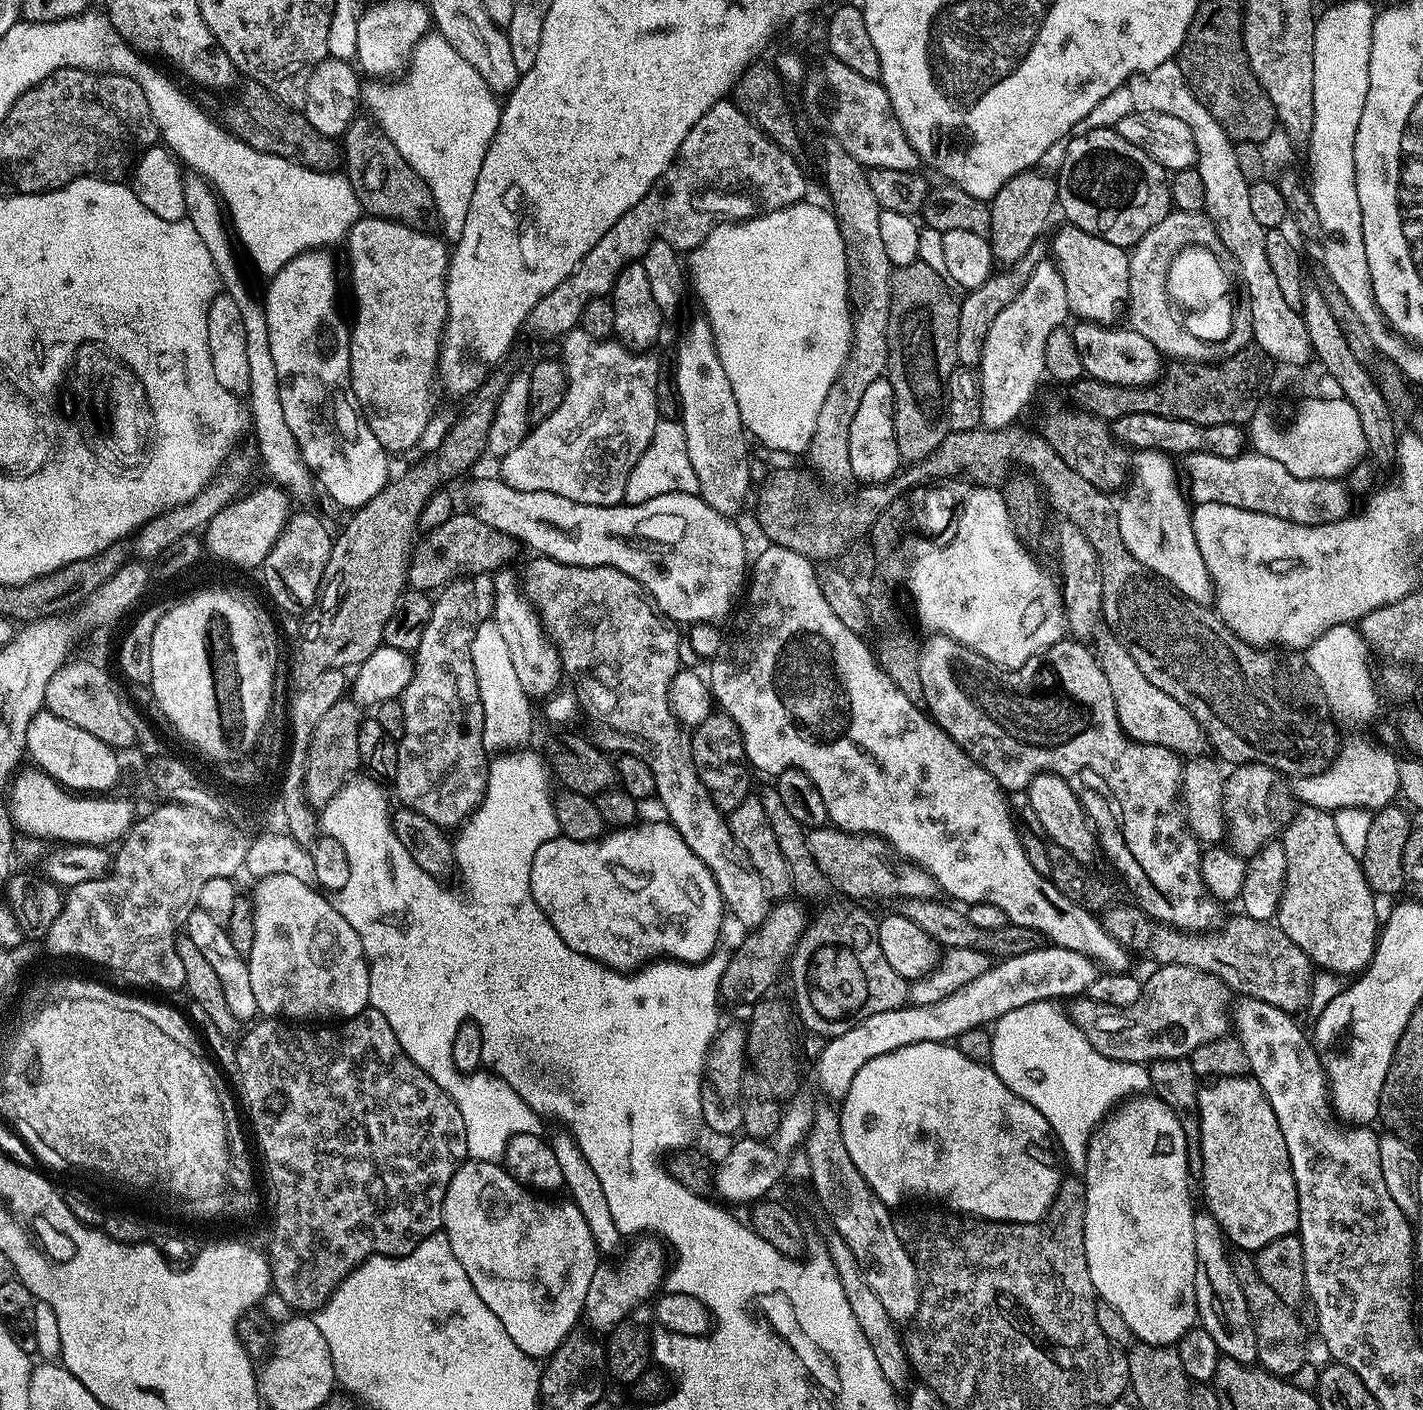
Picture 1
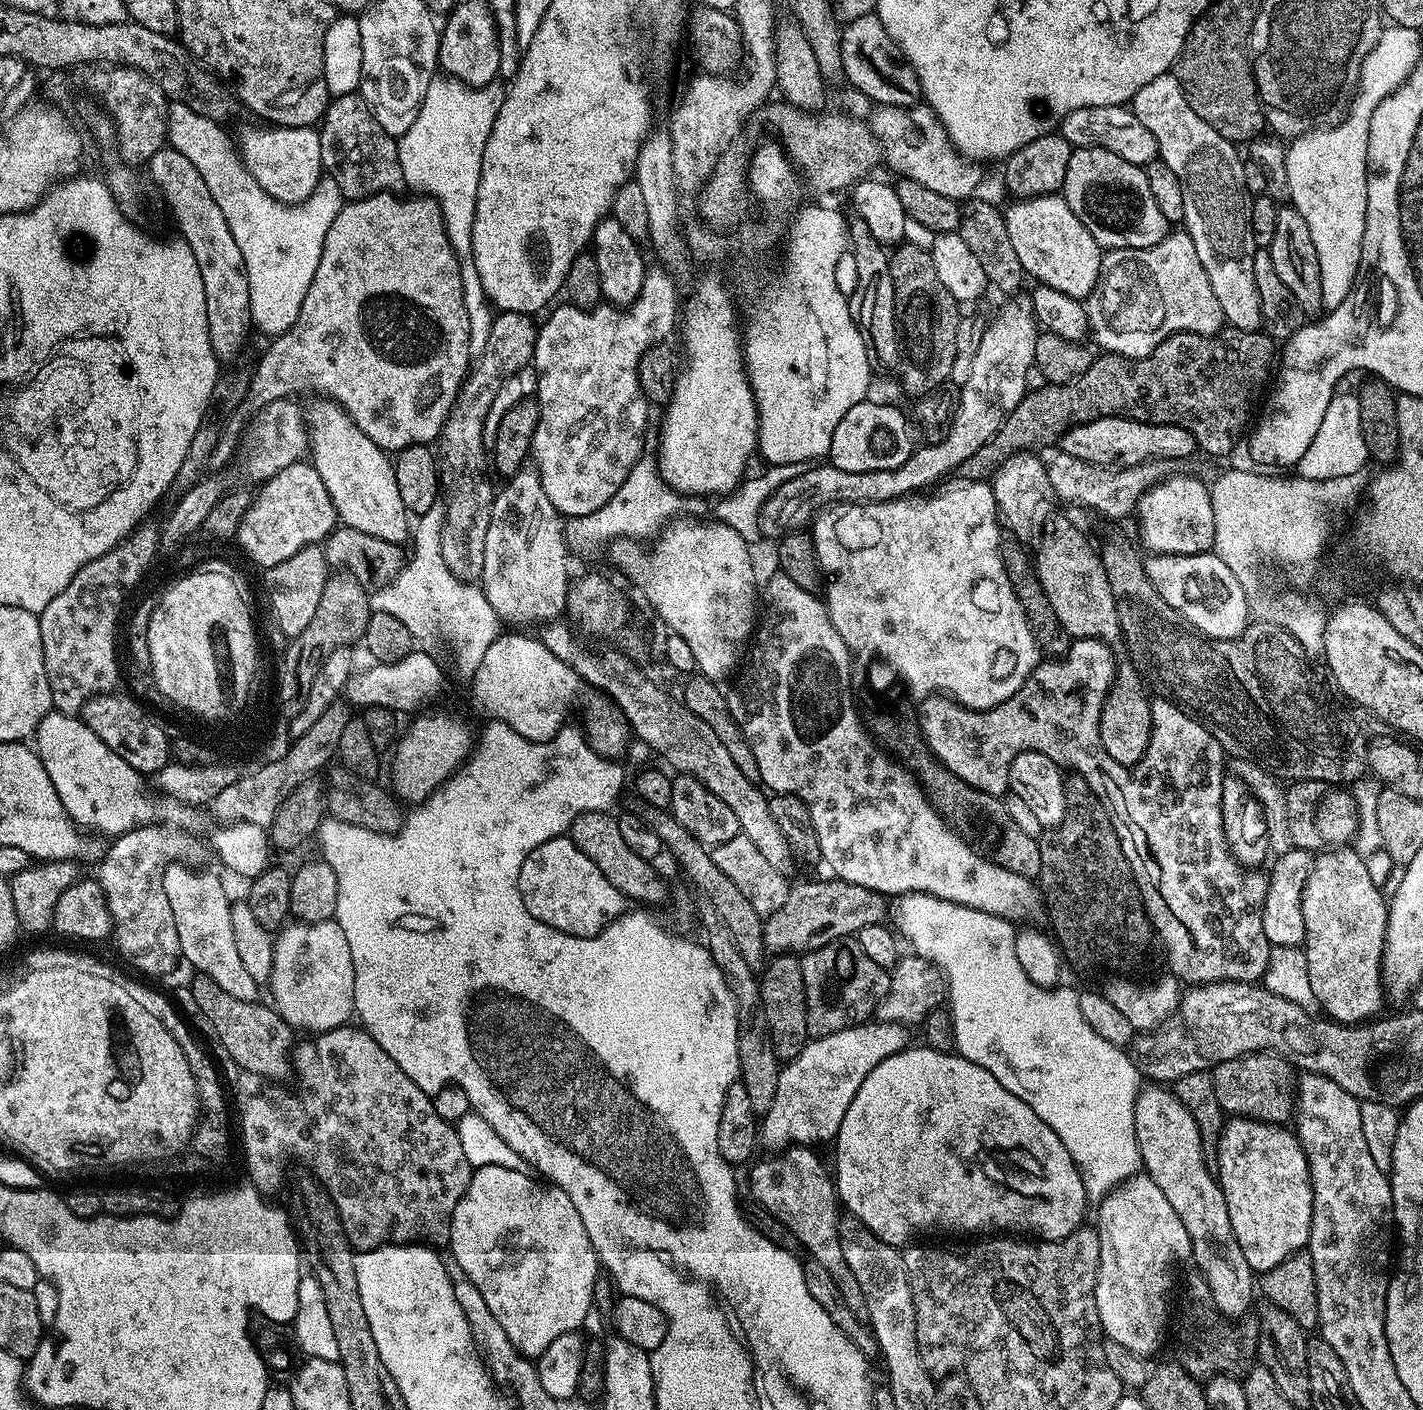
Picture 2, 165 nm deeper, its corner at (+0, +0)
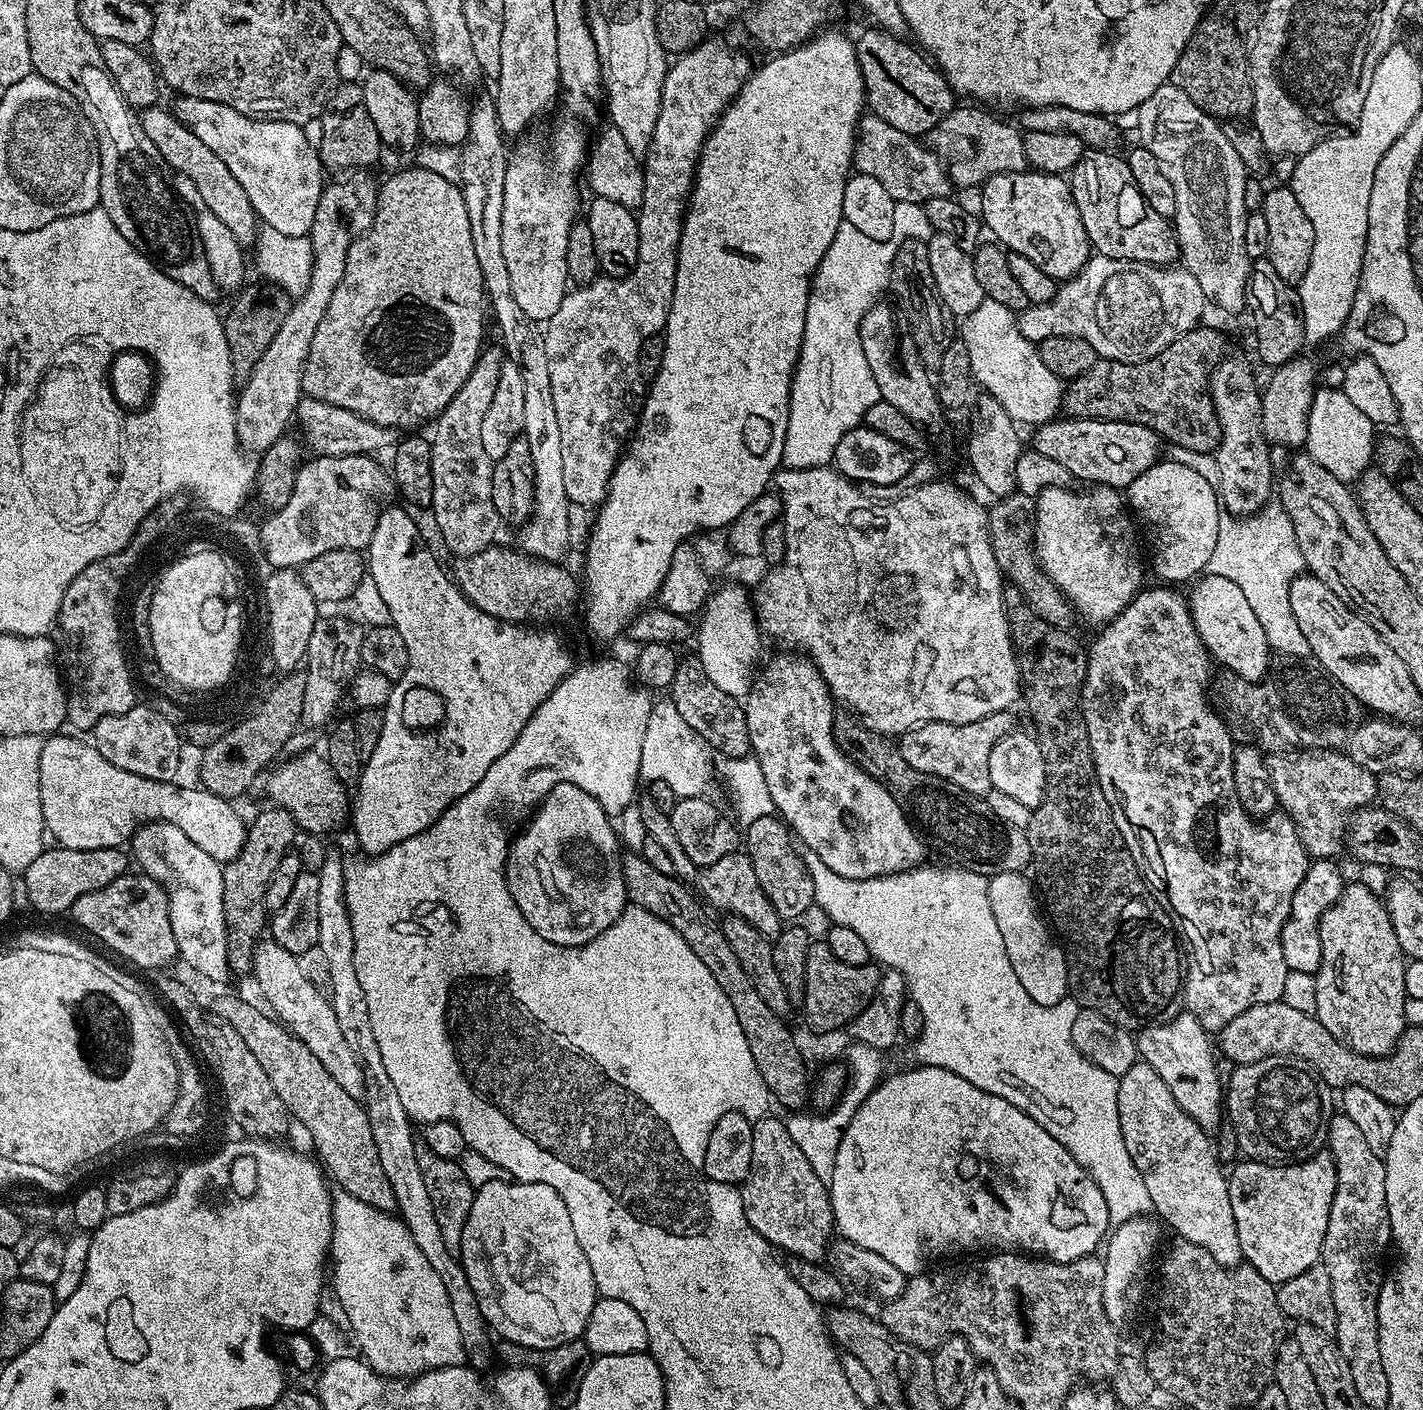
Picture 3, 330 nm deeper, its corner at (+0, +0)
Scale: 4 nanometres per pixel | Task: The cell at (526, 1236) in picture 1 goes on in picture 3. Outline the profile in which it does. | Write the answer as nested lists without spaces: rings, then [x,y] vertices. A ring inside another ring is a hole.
[[[497,1178],[477,1187],[470,1206],[470,1218],[466,1218],[466,1226],[462,1230],[458,1259],[463,1264],[470,1286],[473,1287],[474,1294],[477,1296],[478,1306],[481,1307],[487,1327],[493,1333],[496,1331],[497,1337],[527,1348],[553,1348],[583,1337],[586,1322],[590,1322],[590,1310],[594,1310],[598,1299],[594,1270],[590,1270],[590,1258],[586,1258],[586,1250],[582,1250],[578,1242],[578,1234],[574,1234],[574,1222],[570,1222],[570,1210],[566,1210],[566,1202],[562,1202],[562,1198],[550,1186],[521,1184],[511,1178]]]

